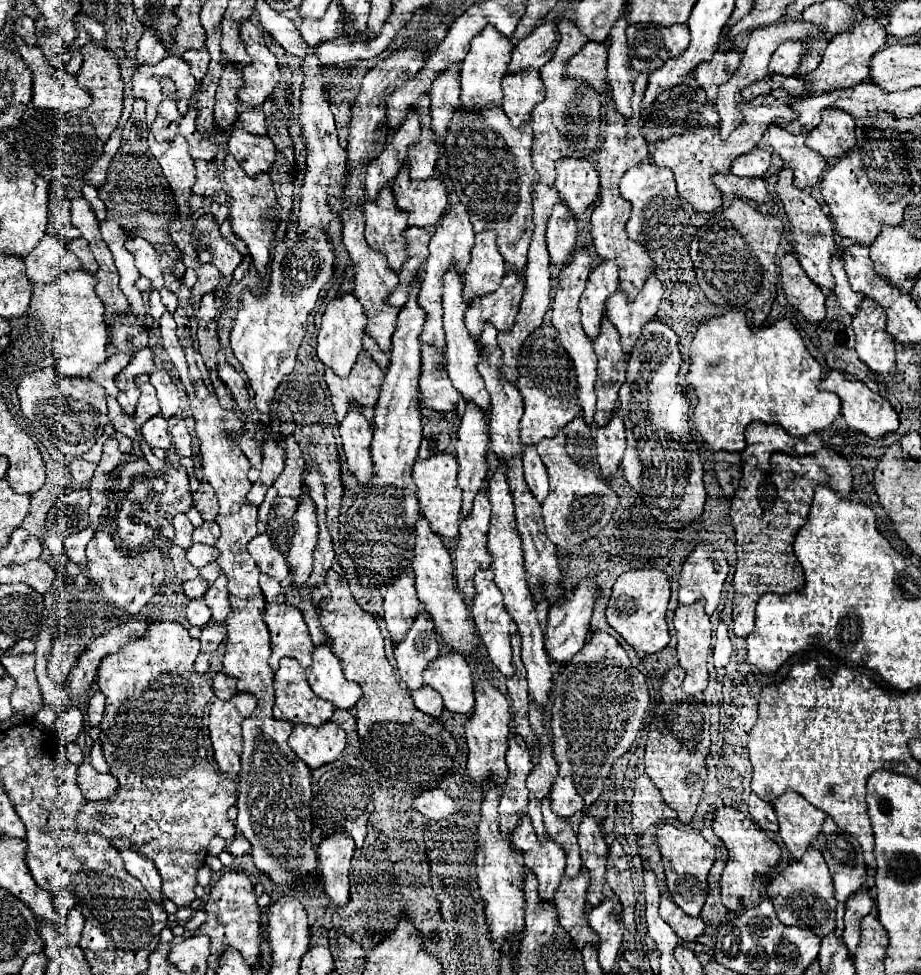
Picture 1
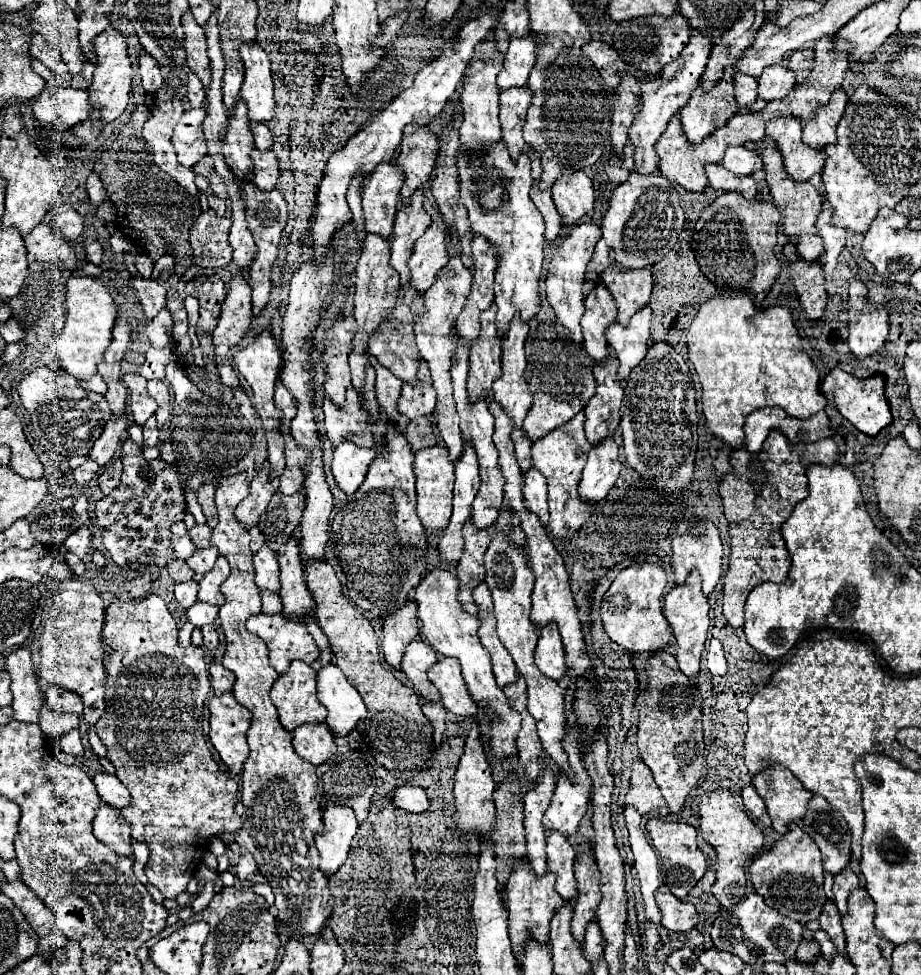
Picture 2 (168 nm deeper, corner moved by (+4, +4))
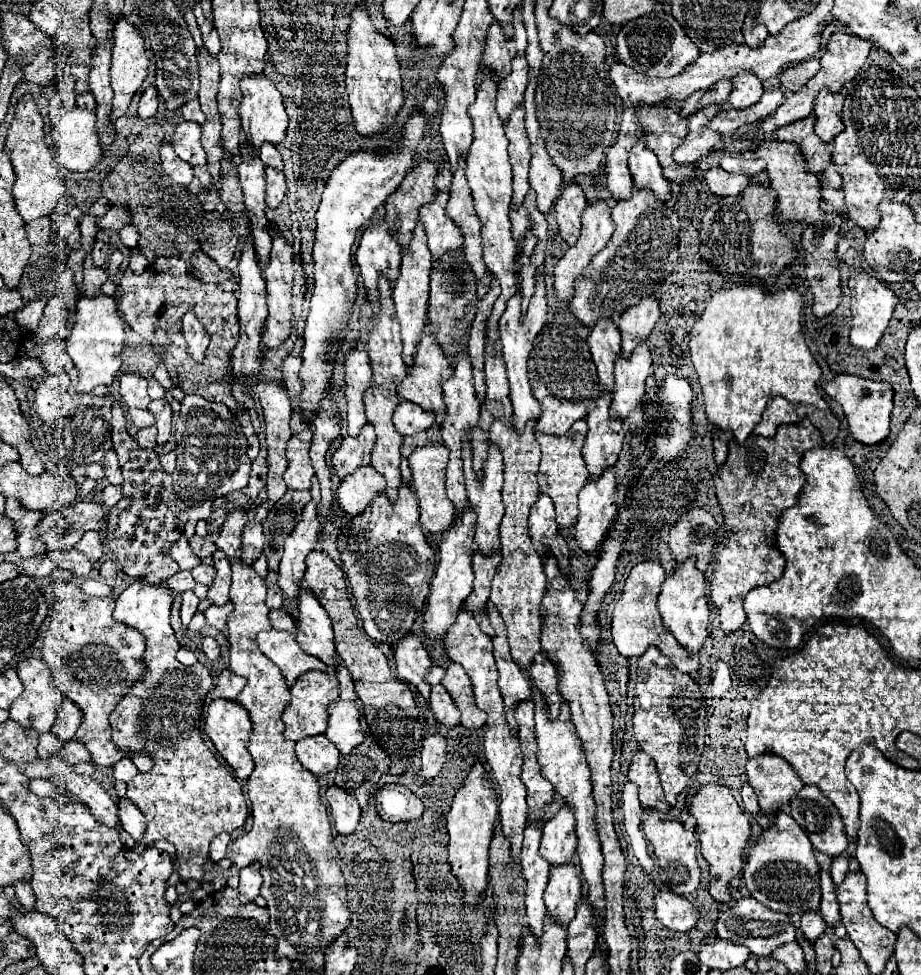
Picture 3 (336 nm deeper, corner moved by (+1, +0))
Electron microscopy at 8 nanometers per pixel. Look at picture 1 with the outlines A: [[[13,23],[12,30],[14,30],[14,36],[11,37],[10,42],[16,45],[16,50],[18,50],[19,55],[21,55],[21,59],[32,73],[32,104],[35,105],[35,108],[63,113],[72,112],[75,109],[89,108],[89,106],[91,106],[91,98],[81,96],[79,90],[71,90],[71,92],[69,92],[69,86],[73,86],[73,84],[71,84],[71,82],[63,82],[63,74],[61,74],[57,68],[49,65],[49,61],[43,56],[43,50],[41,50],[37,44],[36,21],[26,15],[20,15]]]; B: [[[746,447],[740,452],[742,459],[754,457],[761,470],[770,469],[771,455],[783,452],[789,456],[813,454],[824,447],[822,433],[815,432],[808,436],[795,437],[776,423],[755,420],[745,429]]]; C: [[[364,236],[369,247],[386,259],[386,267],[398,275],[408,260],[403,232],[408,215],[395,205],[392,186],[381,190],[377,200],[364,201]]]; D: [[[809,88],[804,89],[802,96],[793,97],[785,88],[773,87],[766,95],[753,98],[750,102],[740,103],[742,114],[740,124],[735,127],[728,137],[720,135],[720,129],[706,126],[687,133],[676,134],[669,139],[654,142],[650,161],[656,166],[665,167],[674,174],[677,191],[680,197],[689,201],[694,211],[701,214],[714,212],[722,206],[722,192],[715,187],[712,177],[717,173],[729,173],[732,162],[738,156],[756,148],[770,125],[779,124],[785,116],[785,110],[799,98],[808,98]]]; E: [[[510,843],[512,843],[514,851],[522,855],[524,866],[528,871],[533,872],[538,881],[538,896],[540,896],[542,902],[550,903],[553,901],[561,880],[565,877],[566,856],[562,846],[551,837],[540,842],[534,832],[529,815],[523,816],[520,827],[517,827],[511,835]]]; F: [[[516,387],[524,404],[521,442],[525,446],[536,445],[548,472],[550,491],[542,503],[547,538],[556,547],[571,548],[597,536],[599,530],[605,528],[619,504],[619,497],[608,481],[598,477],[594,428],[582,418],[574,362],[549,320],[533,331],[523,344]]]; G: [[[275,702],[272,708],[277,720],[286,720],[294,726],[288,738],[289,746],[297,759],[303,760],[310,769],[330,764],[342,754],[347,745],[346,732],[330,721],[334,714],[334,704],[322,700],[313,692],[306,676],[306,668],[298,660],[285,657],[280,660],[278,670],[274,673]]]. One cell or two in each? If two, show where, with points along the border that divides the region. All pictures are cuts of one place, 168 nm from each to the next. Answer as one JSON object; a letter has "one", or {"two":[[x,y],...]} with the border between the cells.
{"A":{"two":[[14,35],[18,35],[29,45],[37,47]]},"B":"one","C":"one","D":"one","E":"one","F":{"two":[[581,415],[575,416],[555,435],[542,439],[536,445]]},"G":{"two":[[330,721],[325,721],[315,726],[302,723],[294,726]]}}

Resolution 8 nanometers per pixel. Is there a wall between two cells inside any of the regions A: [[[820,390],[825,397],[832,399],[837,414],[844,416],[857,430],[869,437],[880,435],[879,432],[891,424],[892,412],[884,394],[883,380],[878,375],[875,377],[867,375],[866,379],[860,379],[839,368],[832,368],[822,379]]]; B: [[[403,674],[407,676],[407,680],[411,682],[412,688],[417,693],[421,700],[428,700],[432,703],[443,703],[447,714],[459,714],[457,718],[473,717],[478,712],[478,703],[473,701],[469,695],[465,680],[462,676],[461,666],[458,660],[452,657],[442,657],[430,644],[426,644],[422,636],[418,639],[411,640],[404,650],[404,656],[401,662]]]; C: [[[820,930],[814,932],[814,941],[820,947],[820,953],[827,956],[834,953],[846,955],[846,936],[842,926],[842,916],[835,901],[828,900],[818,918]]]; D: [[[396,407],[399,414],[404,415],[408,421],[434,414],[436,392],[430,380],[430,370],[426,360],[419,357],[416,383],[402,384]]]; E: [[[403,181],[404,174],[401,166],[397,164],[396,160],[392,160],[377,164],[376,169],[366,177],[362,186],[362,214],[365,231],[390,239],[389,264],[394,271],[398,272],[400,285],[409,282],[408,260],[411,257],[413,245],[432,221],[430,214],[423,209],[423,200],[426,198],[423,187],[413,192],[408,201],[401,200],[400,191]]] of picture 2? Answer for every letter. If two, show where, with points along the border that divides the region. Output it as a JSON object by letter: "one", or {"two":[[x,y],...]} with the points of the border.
{"A":"one","B":{"two":[[439,656],[425,674],[436,687],[440,701]]},"C":{"two":[[820,930],[822,929],[826,933],[836,952]]},"D":"one","E":{"two":[[401,200],[397,204],[390,239]]}}

